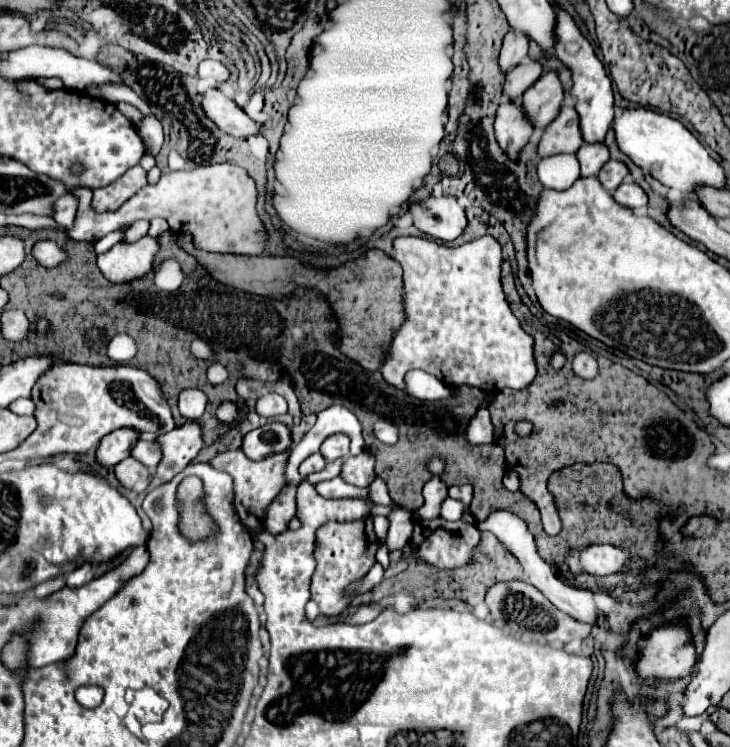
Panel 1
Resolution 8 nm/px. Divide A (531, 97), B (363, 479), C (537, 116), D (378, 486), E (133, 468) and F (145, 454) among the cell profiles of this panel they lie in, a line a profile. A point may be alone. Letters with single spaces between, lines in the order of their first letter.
A C
B
D
E
F

